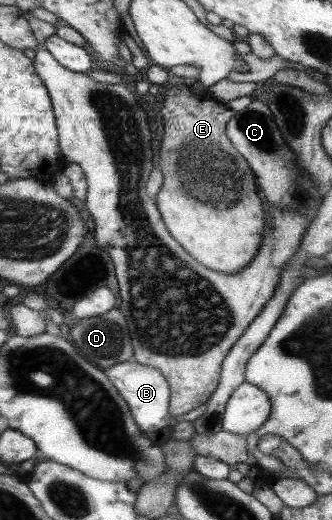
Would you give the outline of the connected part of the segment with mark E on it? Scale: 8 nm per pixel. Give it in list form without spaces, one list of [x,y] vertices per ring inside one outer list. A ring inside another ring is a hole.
[[[169,83],[160,94],[161,123],[163,135],[159,149],[159,169],[163,176],[162,184],[155,194],[155,205],[160,213],[162,222],[168,234],[202,266],[232,274],[244,268],[258,253],[258,246],[264,232],[264,208],[262,198],[256,188],[252,170],[243,156],[231,145],[225,134],[228,120],[235,114],[234,105],[222,104],[212,98],[206,88],[198,88],[197,92],[190,92],[184,85],[173,86]]]

